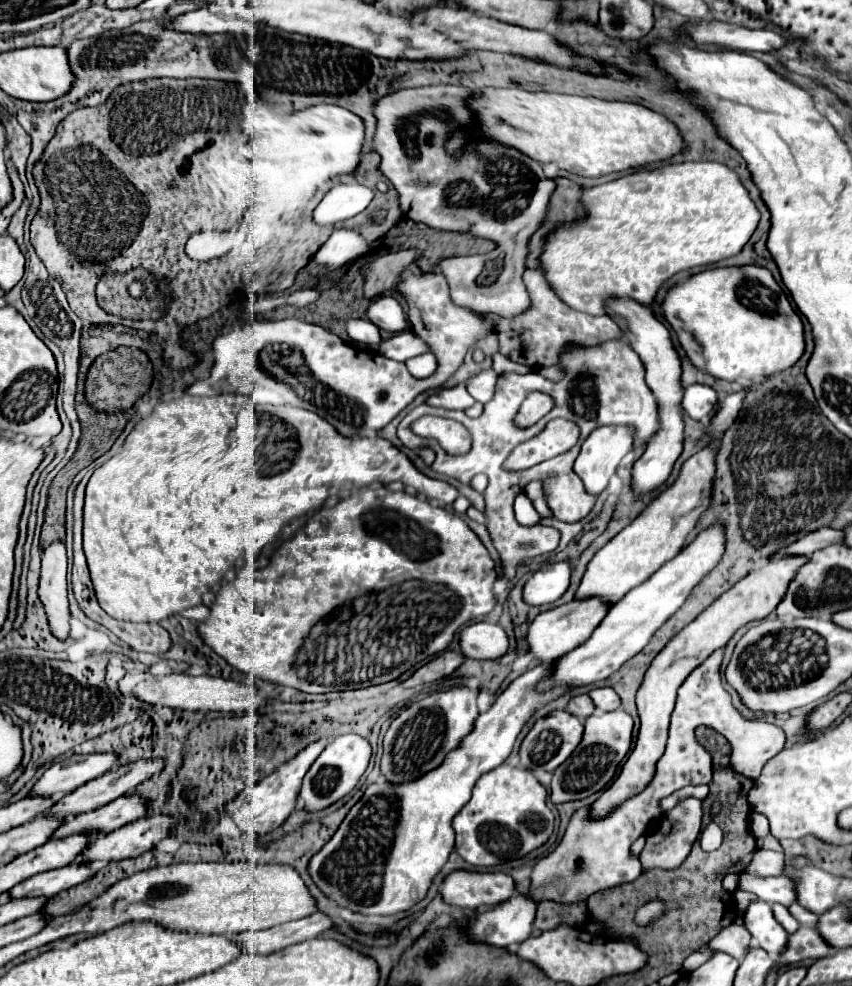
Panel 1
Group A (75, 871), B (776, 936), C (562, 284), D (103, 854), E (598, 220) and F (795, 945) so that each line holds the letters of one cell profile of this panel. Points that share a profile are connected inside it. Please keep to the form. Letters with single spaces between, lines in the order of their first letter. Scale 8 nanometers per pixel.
A
B
C E
D
F

